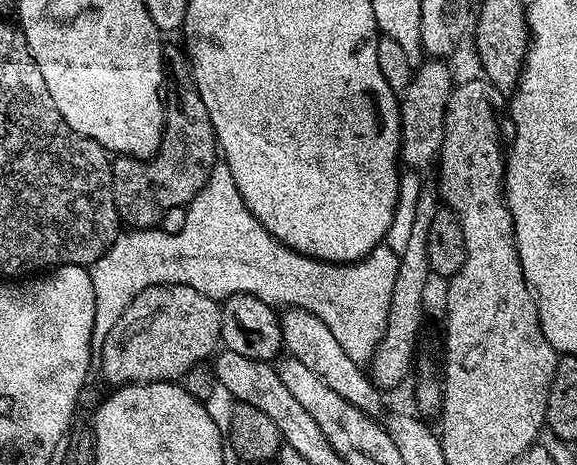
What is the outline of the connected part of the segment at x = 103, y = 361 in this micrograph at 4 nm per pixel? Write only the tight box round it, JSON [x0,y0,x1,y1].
[97,286,221,387]

